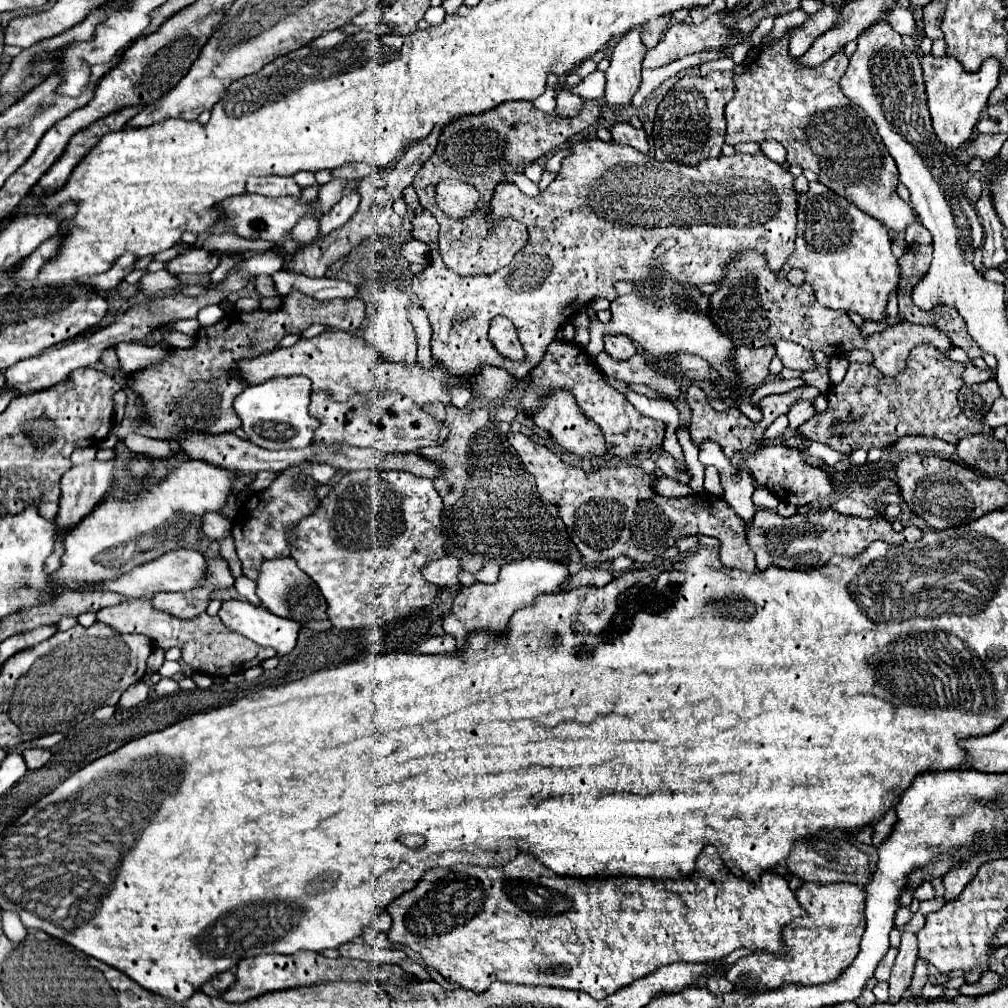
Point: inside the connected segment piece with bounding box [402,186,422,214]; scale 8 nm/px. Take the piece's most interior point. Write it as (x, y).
(410, 198)

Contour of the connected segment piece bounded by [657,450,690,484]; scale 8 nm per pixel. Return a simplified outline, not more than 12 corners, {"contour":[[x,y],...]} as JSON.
{"contour":[[663,450],[657,468],[666,476],[688,484],[690,474],[677,473],[674,458]]}

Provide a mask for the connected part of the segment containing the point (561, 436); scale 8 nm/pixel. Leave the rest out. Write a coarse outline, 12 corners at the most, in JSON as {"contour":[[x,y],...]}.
{"contour":[[554,392],[534,424],[576,458],[606,456],[606,442],[576,406]]}

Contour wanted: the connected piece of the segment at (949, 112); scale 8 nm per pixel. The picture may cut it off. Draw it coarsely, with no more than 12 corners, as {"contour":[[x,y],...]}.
{"contour":[[952,56],[922,58],[926,104],[946,150],[970,140],[1000,76]]}

